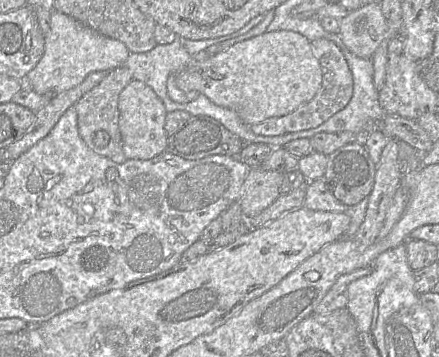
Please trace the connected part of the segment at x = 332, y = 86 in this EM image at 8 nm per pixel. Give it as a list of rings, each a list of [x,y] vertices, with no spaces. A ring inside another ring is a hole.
[[[319,38],[310,42],[312,51],[322,70],[322,81],[315,96],[291,113],[269,118],[262,123],[253,124],[250,129],[256,135],[274,136],[316,128],[327,121],[349,102],[353,92],[353,77],[342,50],[332,41]]]

